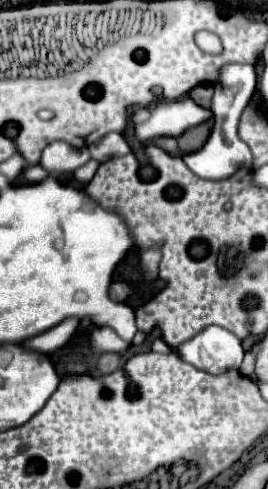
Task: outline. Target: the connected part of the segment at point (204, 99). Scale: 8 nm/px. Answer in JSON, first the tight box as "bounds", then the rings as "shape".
{"bounds":[188,87,212,109],"shape":[[[196,87],[188,93],[188,97],[198,103],[202,109],[210,109],[212,103],[212,87]]]}

